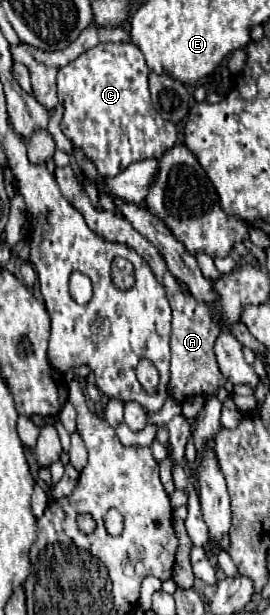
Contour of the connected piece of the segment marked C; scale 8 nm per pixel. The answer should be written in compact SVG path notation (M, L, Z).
M100 43L58 71L58 99L64 103L60 127L74 145L84 149L104 177L116 177L130 163L162 157L170 145L178 143L178 127L172 121L164 121L150 101L148 73L142 51L134 43Z

